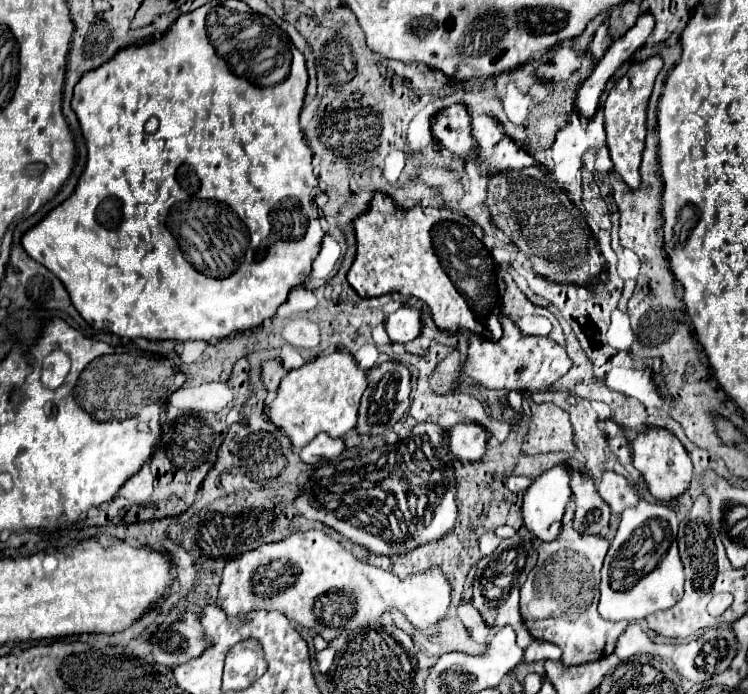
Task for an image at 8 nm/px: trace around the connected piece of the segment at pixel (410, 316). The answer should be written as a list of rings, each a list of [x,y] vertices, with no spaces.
[[[402,306],[400,310],[396,310],[386,318],[386,332],[390,340],[398,344],[412,342],[420,334],[420,328],[422,328],[420,312],[408,306]]]

